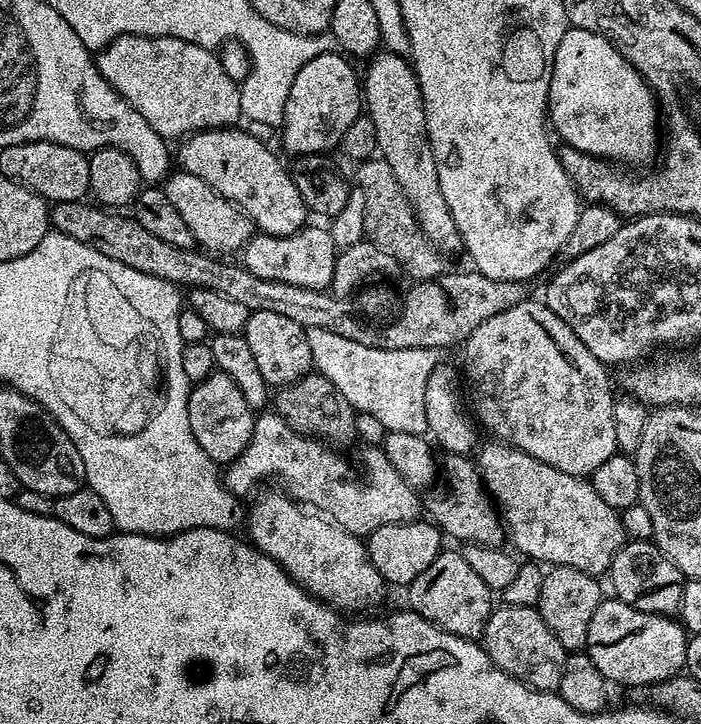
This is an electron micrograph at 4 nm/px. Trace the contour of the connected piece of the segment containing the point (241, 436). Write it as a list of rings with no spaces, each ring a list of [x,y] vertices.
[[[219,370],[189,391],[188,417],[190,430],[194,430],[194,438],[198,438],[198,446],[202,446],[208,457],[220,466],[227,466],[237,460],[252,437],[254,410],[242,396],[238,382]]]

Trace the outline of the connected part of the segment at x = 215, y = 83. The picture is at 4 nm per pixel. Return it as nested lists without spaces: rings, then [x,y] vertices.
[[[126,34],[99,49],[95,62],[112,89],[165,138],[183,138],[211,128],[231,128],[241,119],[241,85],[222,70],[220,57],[213,49],[173,36]]]

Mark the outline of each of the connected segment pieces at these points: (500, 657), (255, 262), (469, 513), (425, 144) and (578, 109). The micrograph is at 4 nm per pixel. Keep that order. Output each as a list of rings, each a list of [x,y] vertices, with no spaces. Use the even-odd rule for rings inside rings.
[[[506,603],[493,607],[486,622],[482,647],[498,670],[510,674],[526,687],[539,692],[556,692],[559,689],[562,666],[566,666],[569,653],[564,651],[562,642],[558,642],[554,630],[550,630],[542,618],[539,607],[510,606]]]
[[[305,226],[293,236],[253,235],[242,249],[242,267],[250,274],[258,274],[263,280],[290,282],[290,286],[302,286],[310,290],[324,290],[332,283],[334,262],[338,247],[329,229]]]
[[[447,453],[442,460],[442,484],[443,480],[444,489],[441,492],[429,491],[429,496],[423,497],[422,508],[427,519],[435,524],[445,537],[453,536],[464,544],[501,547],[506,540],[506,528],[492,497],[484,487],[477,461],[471,455]]]
[[[387,50],[377,51],[367,61],[367,64],[368,69],[362,72],[362,104],[370,122],[374,122],[374,130],[378,130],[376,151],[379,159],[388,163],[390,170],[394,170],[394,178],[398,182],[402,194],[410,202],[412,213],[416,215],[424,237],[442,254],[456,251],[459,253],[463,249],[464,243],[460,237],[458,226],[454,222],[454,214],[450,214],[450,206],[446,206],[446,198],[442,198],[442,186],[438,186],[438,166],[434,162],[434,150],[430,146],[430,138],[426,130],[426,114],[416,69],[401,53]]]
[[[569,27],[568,32],[562,34],[562,42],[558,42],[558,54],[554,54],[554,66],[552,67],[550,90],[548,91],[548,114],[554,132],[554,127],[556,127],[557,133],[555,132],[555,135],[557,137],[560,135],[561,137],[559,139],[563,141],[563,143],[569,144],[572,148],[582,150],[591,156],[600,156],[604,160],[615,162],[620,166],[628,166],[624,164],[644,164],[647,160],[654,159],[656,156],[656,147],[659,149],[662,144],[662,116],[658,111],[658,101],[652,88],[644,81],[642,74],[638,74],[638,70],[634,70],[634,66],[630,66],[630,62],[626,62],[626,58],[622,58],[622,54],[611,44],[611,42],[598,34],[594,34],[590,30]]]

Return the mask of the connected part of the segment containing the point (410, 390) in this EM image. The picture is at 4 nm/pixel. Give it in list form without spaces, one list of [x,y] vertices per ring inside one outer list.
[[[317,327],[305,329],[310,344],[313,367],[320,375],[329,378],[334,386],[345,395],[353,409],[376,417],[388,432],[428,432],[425,398],[430,374],[439,367],[437,349],[378,350],[363,346],[350,338],[339,337],[330,330]]]

